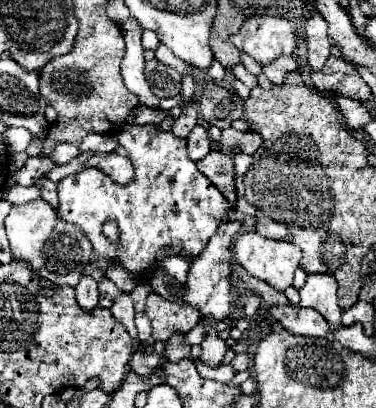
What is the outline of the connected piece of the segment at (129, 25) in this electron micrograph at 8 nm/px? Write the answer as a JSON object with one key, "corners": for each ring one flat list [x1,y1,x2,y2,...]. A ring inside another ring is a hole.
{"corners":[[129,18,121,24,123,38,125,38,125,56,121,62,121,74,125,80,125,86,137,94,139,104,159,110,159,98,151,92,149,84,145,82,143,68,145,68,145,58,143,58,143,46,141,46,141,26,137,20]]}

